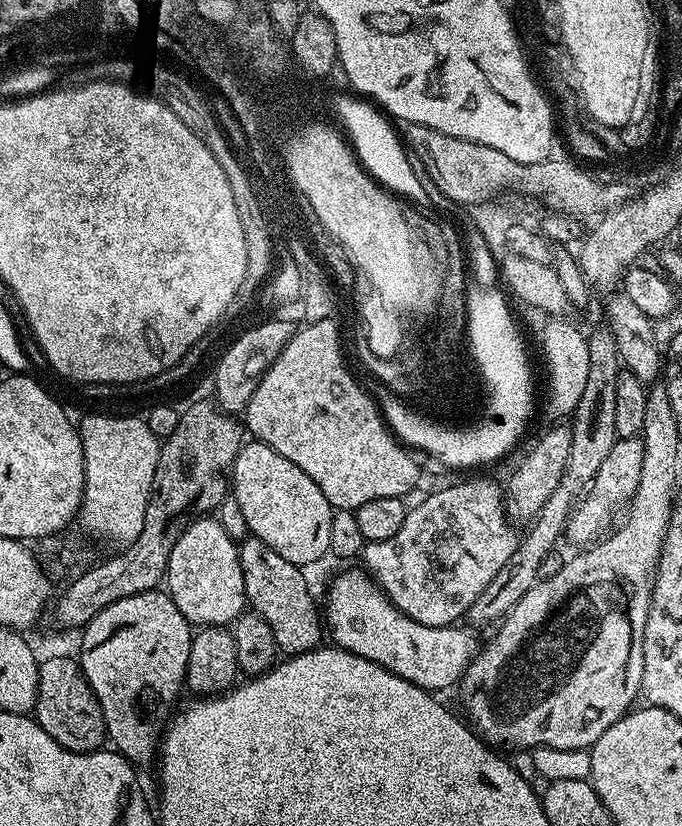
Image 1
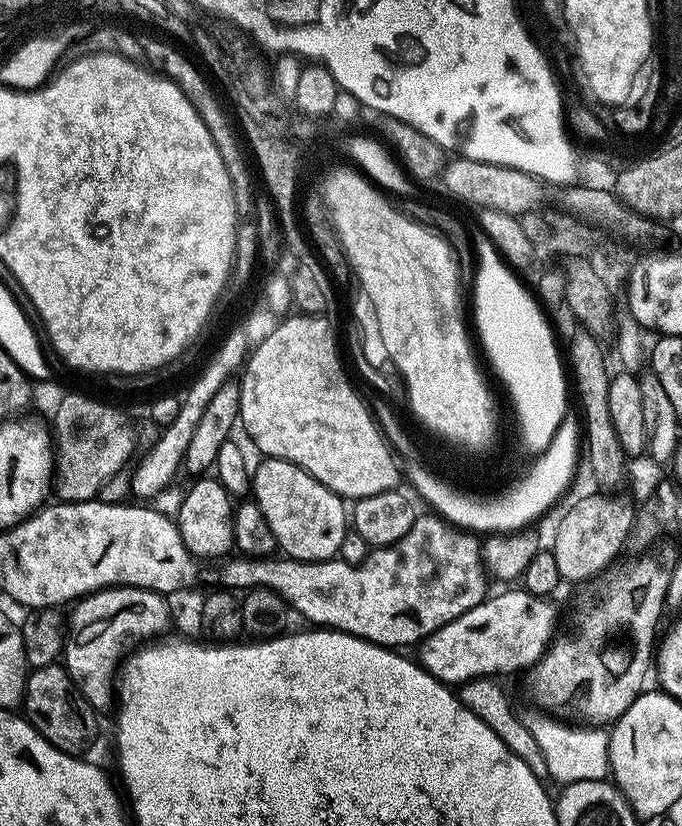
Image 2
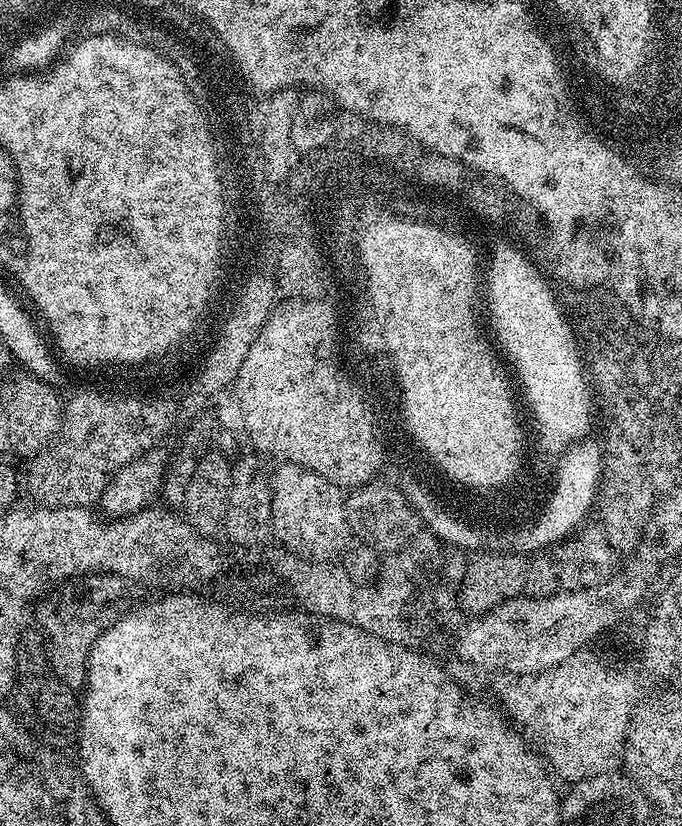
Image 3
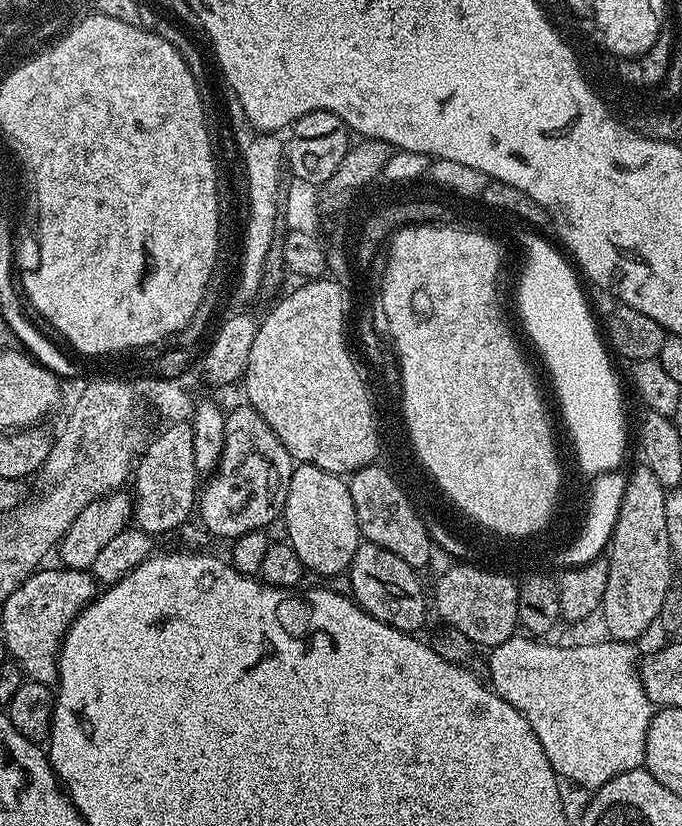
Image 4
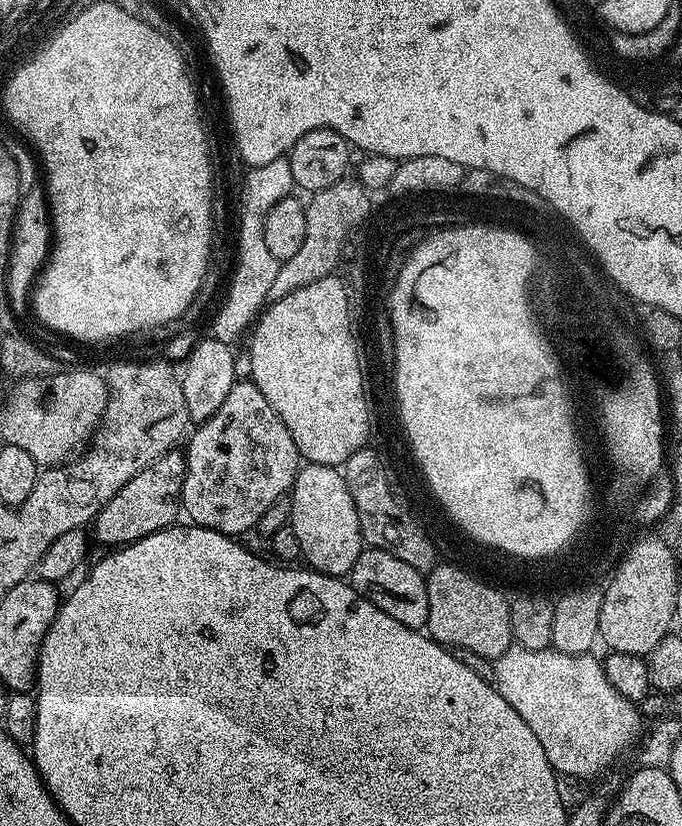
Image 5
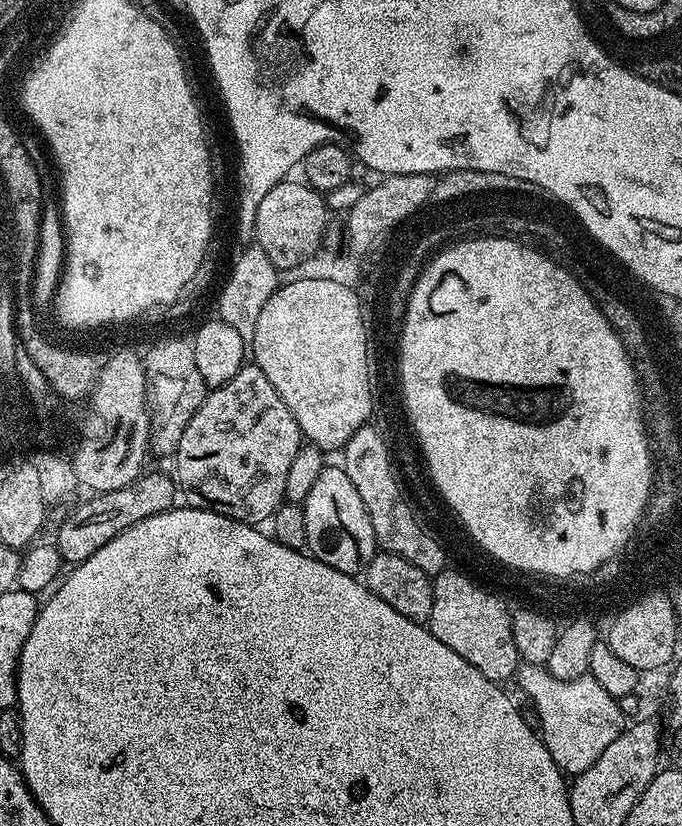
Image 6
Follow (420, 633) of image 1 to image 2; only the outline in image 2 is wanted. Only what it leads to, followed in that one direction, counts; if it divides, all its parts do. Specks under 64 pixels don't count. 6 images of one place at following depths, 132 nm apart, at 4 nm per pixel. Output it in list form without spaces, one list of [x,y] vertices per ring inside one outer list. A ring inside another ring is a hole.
[[[524,588],[489,595],[478,606],[421,641],[420,652],[416,654],[418,662],[436,680],[450,686],[473,678],[526,670],[540,660],[556,628],[554,608],[548,602]]]

